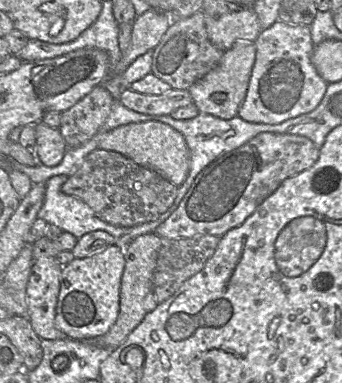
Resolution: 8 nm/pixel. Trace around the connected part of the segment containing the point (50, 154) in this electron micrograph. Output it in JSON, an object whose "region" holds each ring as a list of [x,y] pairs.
{"region":[[[42,120],[34,125],[36,138],[36,158],[47,167],[57,166],[68,149],[58,128],[51,128]]]}

